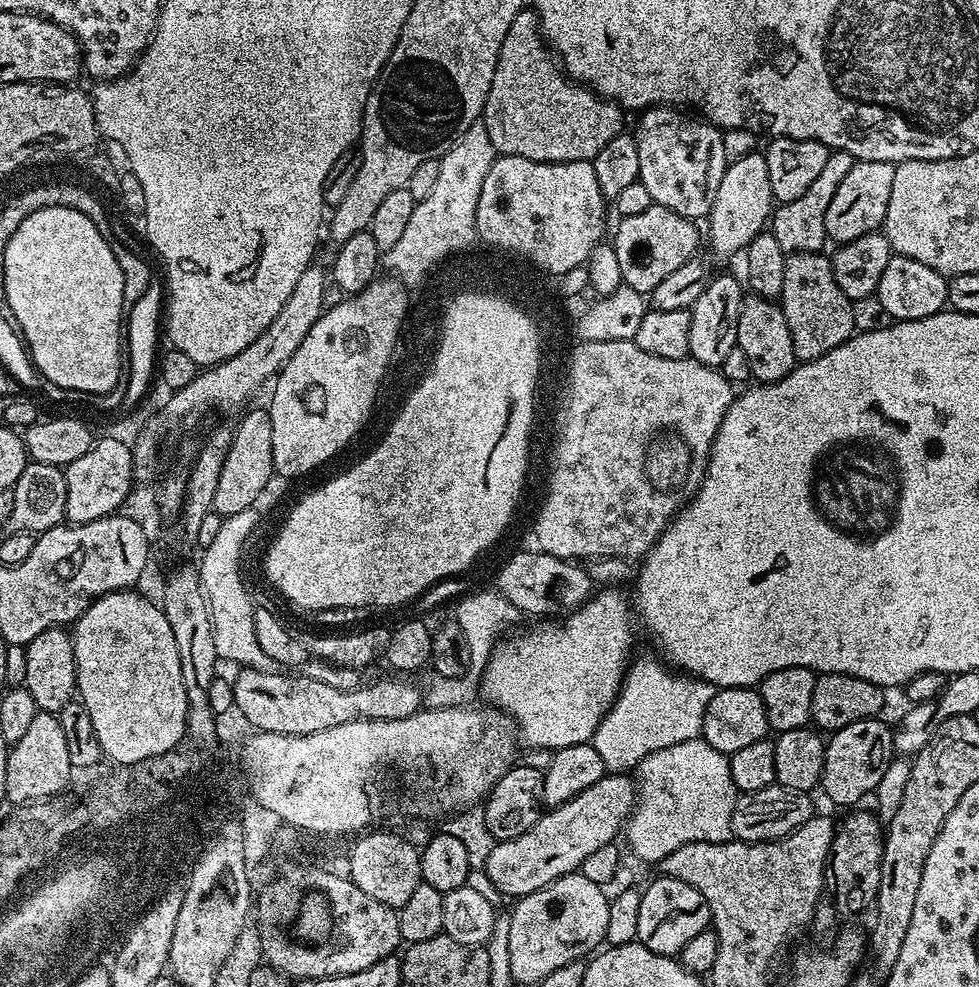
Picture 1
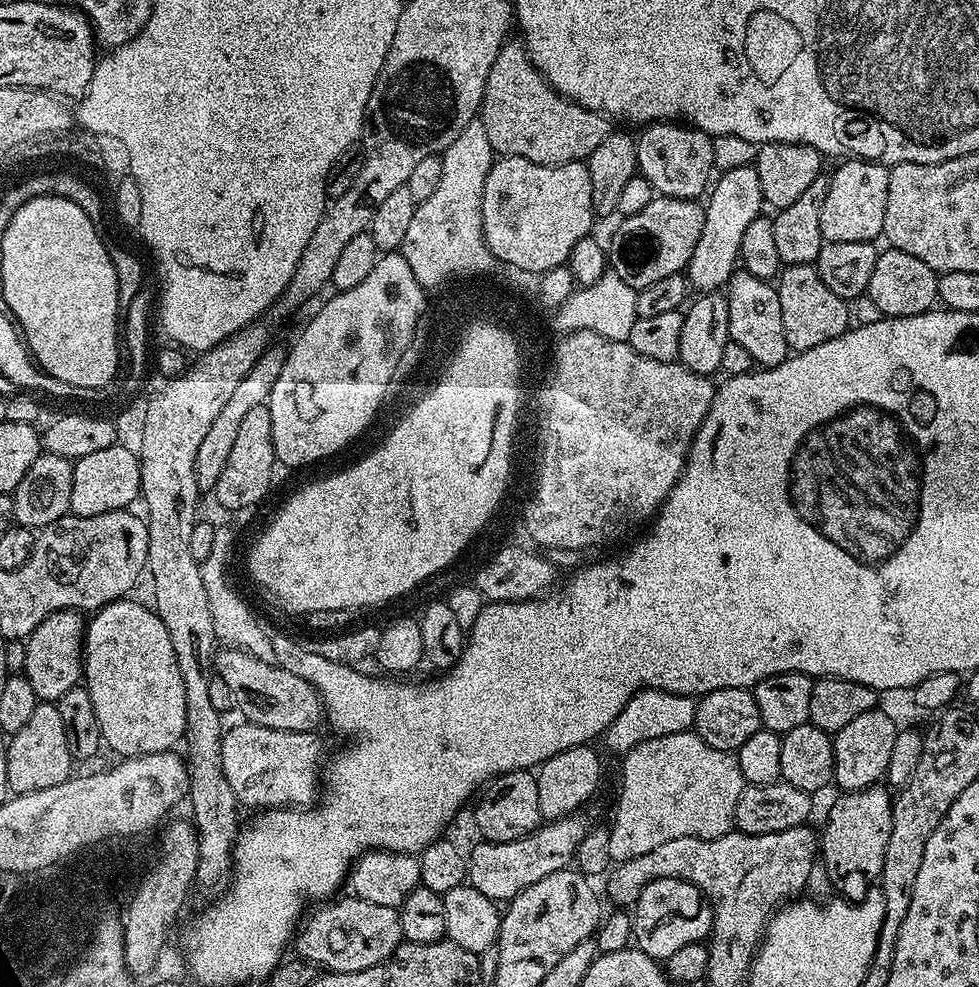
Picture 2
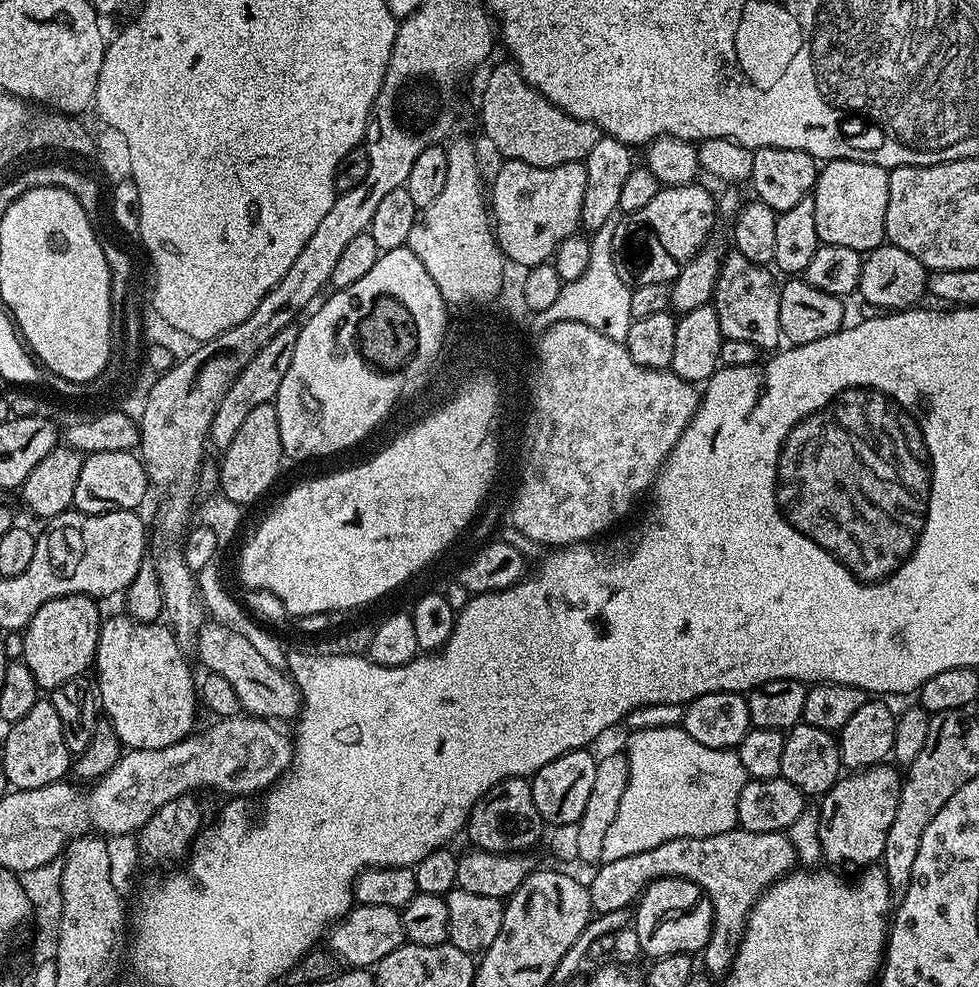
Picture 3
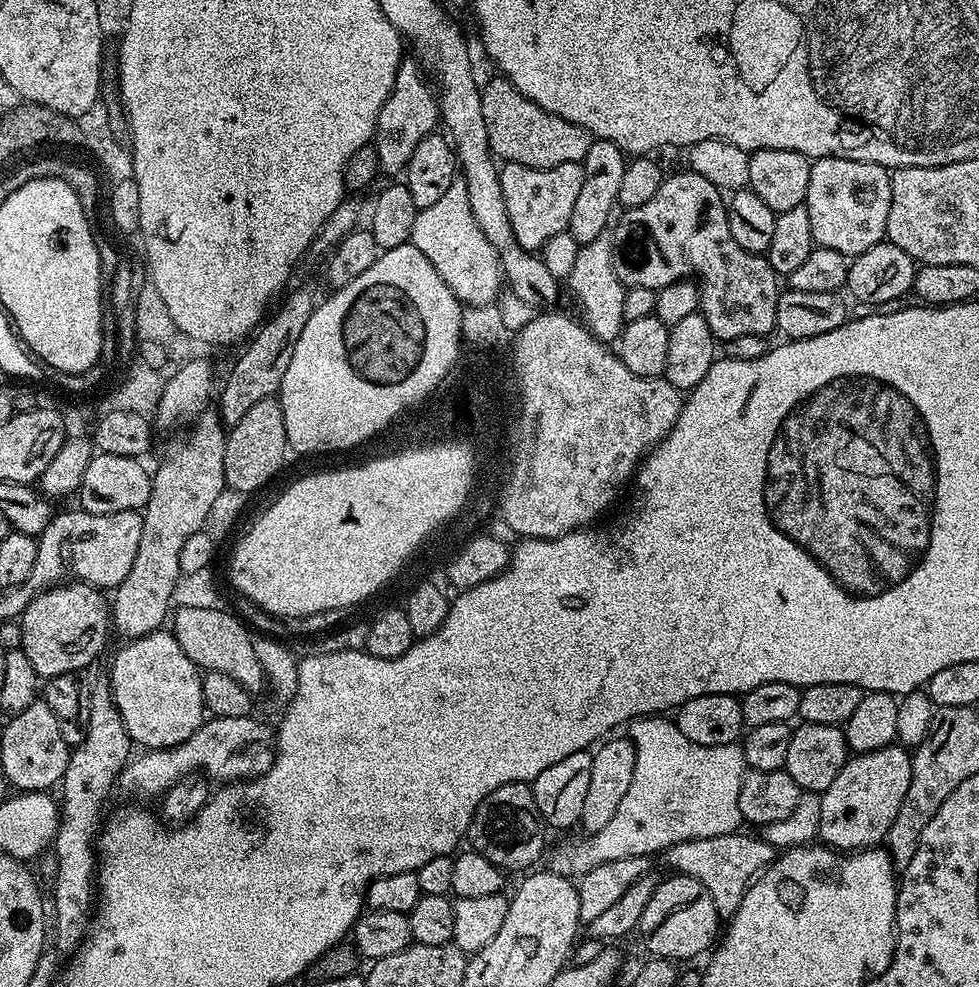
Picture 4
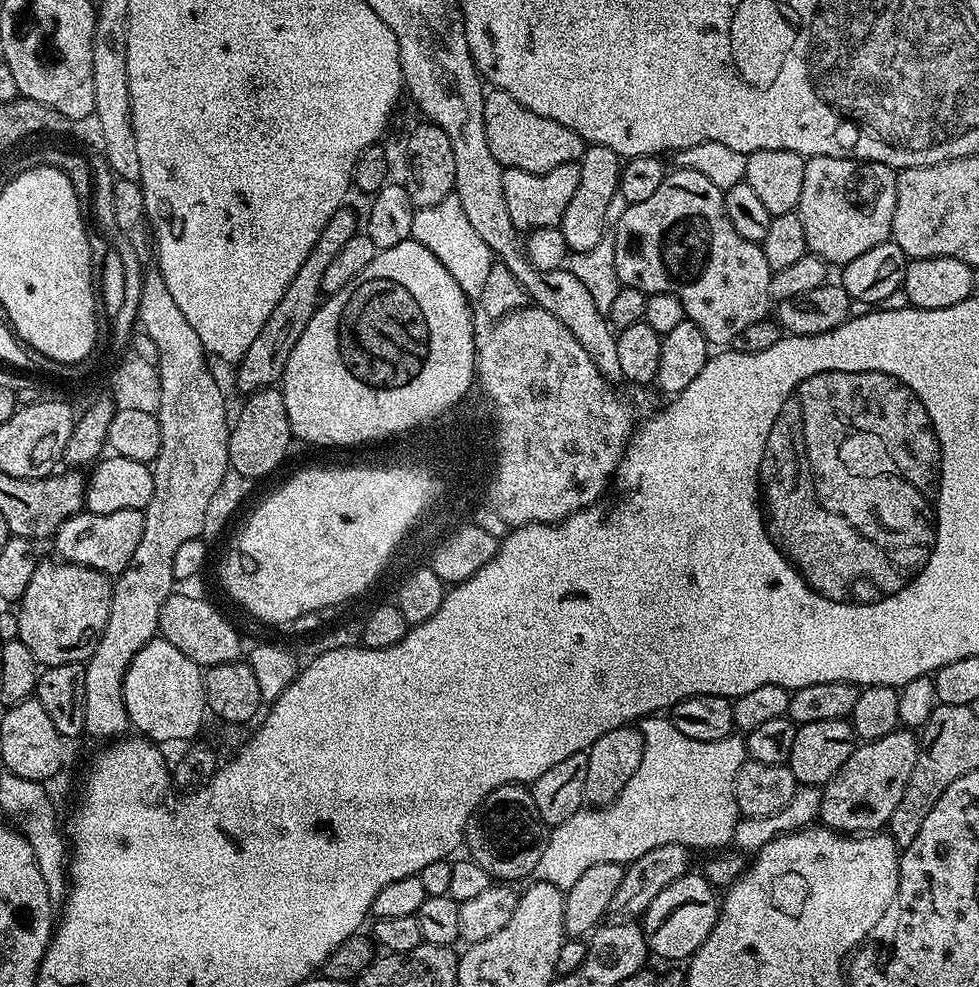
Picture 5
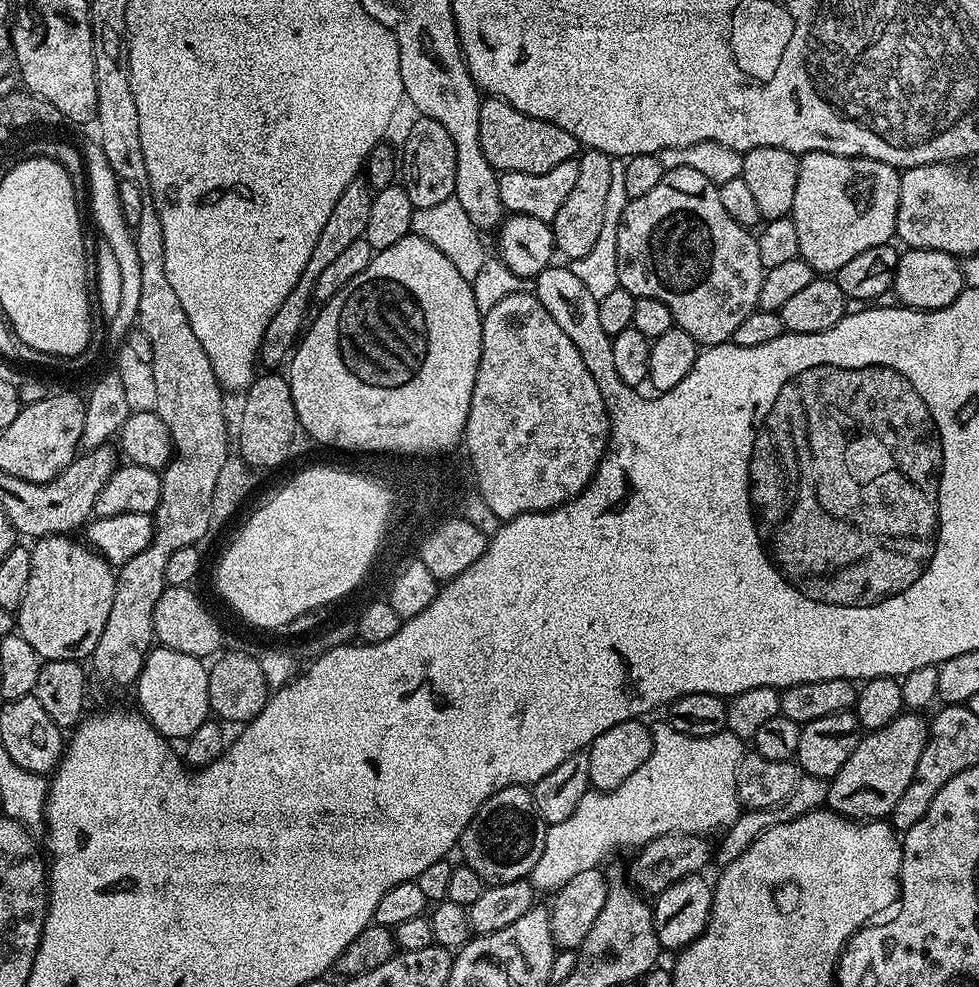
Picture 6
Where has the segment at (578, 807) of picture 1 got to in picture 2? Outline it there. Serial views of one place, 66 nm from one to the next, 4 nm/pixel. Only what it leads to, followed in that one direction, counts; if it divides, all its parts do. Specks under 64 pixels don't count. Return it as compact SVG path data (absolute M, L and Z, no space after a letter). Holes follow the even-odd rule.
M579 815L567 816L565 820L553 820L541 823L530 834L518 838L514 842L498 842L489 844L479 842L467 853L467 883L471 884L478 894L486 894L486 898L497 902L512 900L526 886L534 886L534 882L542 882L546 874L563 872L573 863L576 851L584 838L586 825L580 821Z

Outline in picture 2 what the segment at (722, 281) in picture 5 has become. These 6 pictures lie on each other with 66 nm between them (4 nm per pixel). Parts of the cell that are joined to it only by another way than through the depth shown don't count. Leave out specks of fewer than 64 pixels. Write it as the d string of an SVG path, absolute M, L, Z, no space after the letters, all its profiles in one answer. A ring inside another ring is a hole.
M657 195L646 206L646 210L639 214L623 217L619 221L616 233L612 236L612 248L607 249L608 263L611 271L616 273L618 278L626 282L627 286L637 290L650 286L650 282L658 282L666 278L666 274L684 272L687 269L690 258L694 254L694 246L698 246L698 238L702 234L704 225L704 209L696 200L679 200L669 196ZM737 270L733 272L726 288L728 301L728 335L738 346L746 346L750 358L761 369L773 368L787 360L790 349L786 342L786 334L782 330L782 306L778 302L775 287L762 278L754 278L754 274Z

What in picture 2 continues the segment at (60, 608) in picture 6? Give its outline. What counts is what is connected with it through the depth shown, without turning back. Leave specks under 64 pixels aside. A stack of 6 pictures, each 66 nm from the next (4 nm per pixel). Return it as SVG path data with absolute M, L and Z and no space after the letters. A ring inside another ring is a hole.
M79 611L52 612L26 638L26 666L22 675L30 682L37 701L58 701L66 690L81 683L85 627L85 617Z

